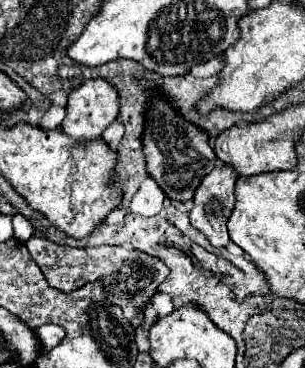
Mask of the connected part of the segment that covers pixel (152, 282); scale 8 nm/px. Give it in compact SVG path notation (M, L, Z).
M35 235L25 245L33 261L41 267L51 287L73 291L77 287L83 287L89 281L101 281L105 289L105 299L121 307L129 323L133 323L135 315L151 303L159 285L169 277L169 267L161 259L149 257L147 253L137 253L137 249L129 249L129 247L101 245L101 247L73 249L73 247L57 245L45 237L35 237Z

